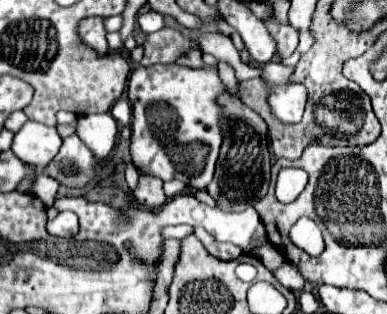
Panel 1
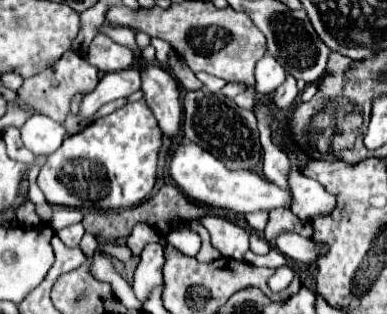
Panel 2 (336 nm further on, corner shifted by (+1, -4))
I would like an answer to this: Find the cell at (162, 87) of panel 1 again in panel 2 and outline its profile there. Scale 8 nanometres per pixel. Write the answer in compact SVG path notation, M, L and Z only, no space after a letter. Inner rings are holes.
M180 144L178 152L170 160L170 176L180 186L180 190L192 198L194 202L202 202L212 208L222 208L236 214L246 212L258 212L258 210L274 210L274 208L290 208L292 206L292 192L276 186L274 182L268 182L256 172L250 170L228 170L218 158L214 158L210 152L202 150L198 144Z

